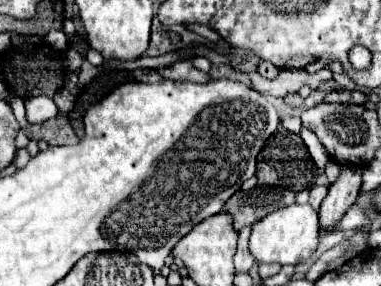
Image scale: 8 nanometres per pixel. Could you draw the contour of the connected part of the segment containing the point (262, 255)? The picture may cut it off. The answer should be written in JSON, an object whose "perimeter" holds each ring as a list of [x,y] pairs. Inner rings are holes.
{"perimeter":[[[290,205],[278,211],[272,211],[264,219],[252,225],[250,235],[250,253],[258,263],[280,263],[280,265],[296,265],[306,261],[318,247],[318,211],[306,205]]]}

